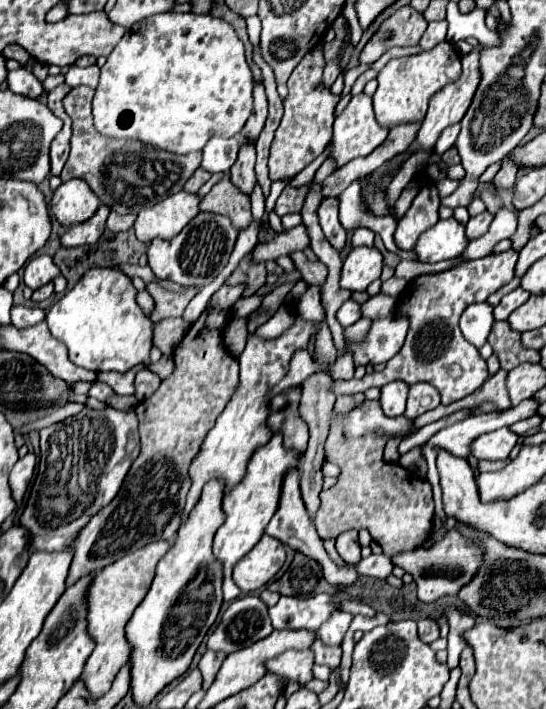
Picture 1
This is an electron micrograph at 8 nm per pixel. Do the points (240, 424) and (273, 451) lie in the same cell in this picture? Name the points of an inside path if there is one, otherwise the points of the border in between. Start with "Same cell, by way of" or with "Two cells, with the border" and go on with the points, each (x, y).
Two cells, with the border (224, 495), (228, 495), (236, 487), (236, 484), (239, 484), (242, 478), (245, 478), (253, 453), (259, 447), (269, 443), (274, 434)

